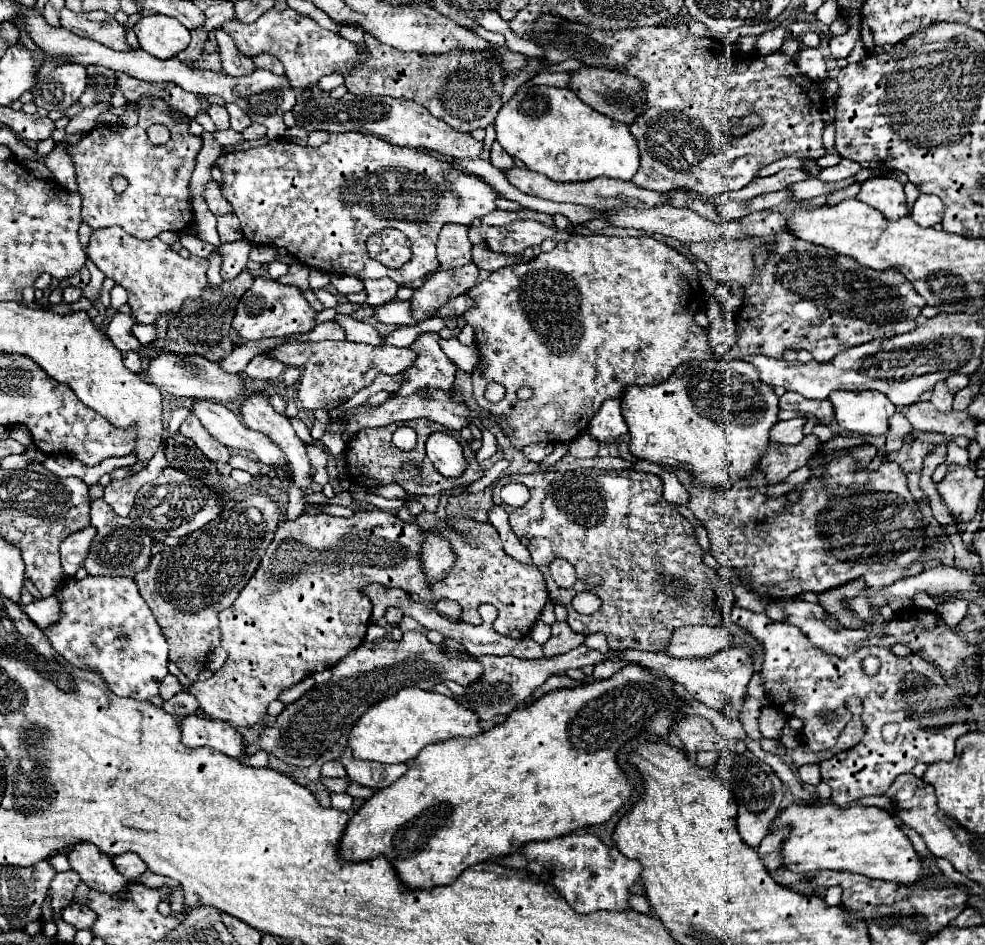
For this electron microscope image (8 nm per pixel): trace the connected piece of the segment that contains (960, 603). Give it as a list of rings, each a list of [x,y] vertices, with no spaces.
[[[965,600],[952,601],[952,603],[948,603],[948,605],[946,605],[946,607],[951,609],[951,611],[949,613],[949,617],[946,617],[946,619],[943,618],[943,620],[953,630],[959,626],[961,620],[965,617],[967,605],[968,602]]]

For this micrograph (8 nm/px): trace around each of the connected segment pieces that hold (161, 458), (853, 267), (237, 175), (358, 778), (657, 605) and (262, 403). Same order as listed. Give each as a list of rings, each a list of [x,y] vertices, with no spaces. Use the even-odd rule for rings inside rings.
[[[160,447],[160,451],[150,459],[150,463],[138,471],[128,475],[126,479],[114,479],[106,489],[104,489],[104,501],[122,517],[128,515],[130,505],[134,505],[134,497],[138,493],[138,489],[150,481],[154,481],[162,469],[166,467],[166,455],[164,455],[164,447]]]
[[[766,209],[762,215],[754,215],[750,223],[746,219],[738,223],[750,233],[748,239],[682,243],[696,259],[706,263],[708,275],[714,281],[746,285],[744,303],[736,317],[740,339],[724,355],[726,361],[750,353],[782,357],[782,351],[788,347],[810,351],[816,361],[830,361],[842,349],[906,333],[916,327],[914,317],[920,315],[926,303],[896,269],[866,269],[850,257],[798,241],[786,229],[786,219],[778,211]],[[770,239],[774,241],[772,251],[764,267],[756,269],[752,251]]]
[[[358,131],[332,133],[320,147],[302,147],[286,137],[272,139],[256,149],[220,155],[216,165],[226,175],[222,195],[230,201],[240,219],[244,237],[250,243],[284,247],[308,267],[336,275],[352,275],[362,281],[390,277],[398,285],[410,285],[428,271],[436,271],[436,239],[440,229],[446,223],[470,225],[476,217],[482,219],[486,213],[498,209],[496,199],[500,197],[482,177],[454,169],[450,161],[436,159],[420,149],[398,147]],[[384,227],[402,231],[412,243],[412,259],[400,269],[388,269],[366,257],[366,239]]]
[[[348,749],[342,751],[338,761],[348,771],[348,779],[350,781],[354,781],[358,785],[364,785],[364,787],[370,787],[374,791],[378,791],[382,787],[388,787],[394,779],[398,779],[400,775],[404,775],[408,771],[406,763],[386,765],[386,763],[378,763],[378,761],[354,759]]]
[[[578,469],[578,471],[566,471],[566,473],[562,473],[562,471],[544,471],[544,473],[542,473],[542,471],[536,471],[536,473],[530,473],[530,475],[508,475],[508,477],[502,477],[502,479],[496,483],[496,487],[494,487],[494,503],[496,503],[496,505],[502,505],[502,507],[506,509],[508,519],[510,519],[510,527],[512,527],[514,535],[520,539],[520,543],[528,547],[534,565],[542,571],[542,575],[544,575],[544,579],[546,579],[546,585],[548,585],[550,597],[552,597],[554,601],[566,605],[566,609],[568,609],[568,625],[572,627],[572,631],[576,631],[576,633],[580,633],[580,635],[604,633],[606,639],[608,639],[608,645],[610,645],[612,649],[620,649],[620,651],[622,651],[622,649],[662,651],[662,645],[666,645],[666,637],[670,637],[670,633],[672,633],[674,629],[686,627],[686,625],[708,625],[708,627],[716,627],[716,625],[720,625],[720,623],[724,621],[728,609],[734,605],[734,595],[732,595],[728,589],[722,589],[722,587],[720,587],[720,577],[714,573],[714,569],[710,569],[710,567],[702,561],[702,549],[700,549],[700,545],[698,545],[698,541],[696,541],[696,537],[694,537],[694,527],[690,525],[690,521],[684,519],[670,503],[664,501],[664,497],[662,497],[662,481],[660,481],[660,477],[656,477],[656,475],[638,473],[638,471],[600,471],[600,469]],[[508,483],[522,483],[522,485],[528,487],[530,499],[528,499],[528,503],[526,503],[524,507],[510,507],[510,505],[506,505],[506,503],[500,499],[500,489],[502,489],[504,485],[508,485]],[[556,557],[562,557],[562,559],[570,561],[570,563],[578,569],[578,581],[576,581],[576,585],[574,585],[572,589],[560,589],[560,587],[554,583],[552,575],[548,573],[548,563],[550,563],[552,559],[556,559]],[[662,573],[688,581],[688,583],[692,585],[692,589],[690,589],[684,597],[672,599],[670,595],[662,593],[662,589],[660,589],[662,581],[660,581],[658,577],[660,577]],[[586,575],[598,575],[598,577],[602,579],[602,583],[596,585],[596,587],[594,587],[594,585],[586,585],[586,583],[582,583],[582,577],[586,577]],[[580,591],[592,591],[592,593],[596,593],[596,595],[602,599],[602,607],[600,607],[596,613],[592,613],[592,615],[580,615],[580,613],[572,607],[572,597],[574,597],[576,593],[580,593]]]
[[[254,393],[254,395],[250,395],[250,397],[244,399],[244,403],[242,403],[242,421],[244,421],[246,427],[264,433],[266,437],[270,437],[270,441],[272,441],[274,445],[280,447],[280,451],[286,455],[288,467],[290,467],[290,471],[292,471],[292,481],[294,481],[300,489],[308,489],[308,487],[314,485],[314,479],[312,479],[312,475],[310,475],[312,465],[310,465],[310,461],[308,461],[308,457],[306,457],[306,445],[296,437],[296,433],[294,433],[292,425],[288,423],[288,419],[286,419],[284,415],[278,415],[278,413],[272,409],[272,405],[270,405],[270,401],[268,401],[268,397],[266,397],[264,393]]]

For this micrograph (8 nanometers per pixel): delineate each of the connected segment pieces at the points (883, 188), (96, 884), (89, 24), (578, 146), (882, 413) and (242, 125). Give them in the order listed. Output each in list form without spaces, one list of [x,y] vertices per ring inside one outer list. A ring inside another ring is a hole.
[[[872,177],[864,181],[856,199],[878,209],[886,219],[900,219],[908,213],[904,185],[894,177]]]
[[[86,841],[74,843],[66,857],[88,887],[106,893],[118,893],[118,889],[126,889],[128,881],[114,869],[110,857],[100,853],[94,845]]]
[[[68,7],[60,11],[60,23],[64,29],[72,31],[78,37],[88,37],[98,41],[114,51],[132,51],[126,41],[126,29],[106,11],[90,11],[90,13],[74,13]]]
[[[524,85],[496,115],[496,139],[504,151],[520,159],[530,171],[542,173],[552,181],[590,181],[596,177],[612,177],[630,181],[638,171],[640,151],[628,125],[614,121],[580,101],[572,89],[558,89],[550,85]]]
[[[834,391],[828,397],[834,405],[836,421],[842,429],[880,437],[890,431],[888,419],[896,413],[896,405],[878,391]]]
[[[226,103],[226,109],[228,109],[228,113],[230,113],[230,127],[232,127],[234,131],[242,131],[242,129],[246,129],[246,127],[250,125],[250,117],[248,117],[238,105]]]

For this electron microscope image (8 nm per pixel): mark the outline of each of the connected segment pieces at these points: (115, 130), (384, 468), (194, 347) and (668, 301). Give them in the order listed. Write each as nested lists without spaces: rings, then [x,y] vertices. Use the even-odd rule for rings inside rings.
[[[142,99],[140,103],[140,121],[134,127],[124,125],[98,125],[92,131],[84,135],[82,141],[68,147],[68,153],[74,159],[76,165],[76,177],[78,177],[78,189],[84,197],[84,211],[82,217],[92,229],[104,229],[118,225],[126,233],[138,237],[138,239],[152,239],[158,237],[162,231],[180,231],[192,223],[192,201],[190,201],[190,175],[194,171],[194,159],[202,147],[202,139],[196,135],[190,135],[188,123],[190,119],[184,117],[184,121],[170,117],[170,109],[162,99]],[[160,123],[166,125],[170,131],[170,141],[166,145],[152,145],[148,139],[148,127]],[[114,175],[124,175],[128,179],[128,189],[124,193],[114,193],[110,181]]]
[[[421,418],[412,421],[395,423],[385,427],[376,427],[376,429],[364,429],[364,433],[358,433],[358,441],[354,441],[354,445],[350,445],[348,449],[348,479],[356,481],[358,485],[364,485],[364,487],[378,487],[378,485],[388,485],[391,483],[397,483],[399,485],[431,485],[431,495],[440,493],[443,490],[451,489],[454,485],[470,485],[472,481],[480,479],[482,477],[482,469],[480,465],[476,463],[474,459],[474,451],[466,445],[464,447],[464,459],[466,459],[466,471],[456,478],[446,478],[442,476],[434,467],[430,461],[426,461],[426,439],[430,437],[430,433],[434,431],[440,431],[440,433],[448,433],[448,435],[454,435],[454,431],[430,421],[430,419]],[[422,425],[428,425],[428,427],[422,427]],[[394,426],[409,426],[416,433],[418,433],[418,443],[412,451],[402,451],[398,447],[394,447],[392,443],[392,433],[394,433]],[[404,461],[414,461],[416,463],[416,471],[412,474],[408,474],[402,471],[402,463]],[[417,476],[418,480],[415,480]]]
[[[242,271],[236,279],[224,281],[220,287],[212,289],[210,285],[206,287],[206,293],[194,301],[186,301],[178,313],[166,313],[166,317],[160,317],[156,321],[158,327],[158,337],[154,345],[160,349],[158,353],[164,351],[174,351],[174,353],[198,353],[204,355],[210,361],[222,361],[228,357],[234,349],[234,343],[230,339],[230,323],[236,313],[236,303],[240,297],[250,289],[254,283],[254,273]]]
[[[570,235],[566,243],[564,241],[558,243],[552,251],[540,253],[536,259],[532,259],[528,263],[502,267],[502,269],[490,273],[490,277],[486,281],[468,289],[466,295],[474,299],[476,307],[468,309],[464,313],[464,319],[466,319],[466,323],[470,323],[474,327],[474,343],[478,347],[480,355],[482,355],[482,367],[472,371],[474,397],[478,401],[480,409],[488,411],[490,415],[494,415],[498,419],[498,425],[500,425],[502,433],[510,439],[514,449],[524,449],[526,445],[538,443],[538,441],[570,443],[588,429],[590,419],[594,417],[594,413],[598,413],[598,409],[602,407],[602,403],[606,399],[622,397],[620,393],[624,393],[624,387],[628,387],[628,385],[656,385],[662,379],[666,379],[676,369],[678,363],[686,363],[690,359],[710,359],[712,357],[708,331],[694,323],[694,315],[702,305],[696,267],[686,257],[682,257],[680,253],[670,249],[666,243],[656,241],[648,235],[644,235],[644,237],[624,237],[624,239],[622,237],[606,237],[606,235],[592,235],[592,237]],[[490,381],[498,381],[506,387],[506,397],[500,403],[490,403],[490,401],[484,399],[484,389]],[[522,385],[532,387],[532,391],[534,391],[532,399],[520,401],[516,397],[516,389],[522,387]]]

